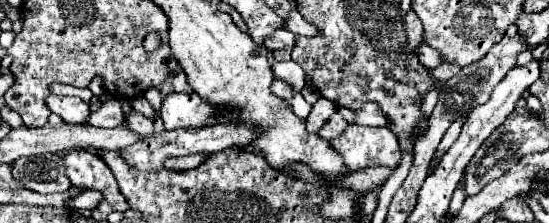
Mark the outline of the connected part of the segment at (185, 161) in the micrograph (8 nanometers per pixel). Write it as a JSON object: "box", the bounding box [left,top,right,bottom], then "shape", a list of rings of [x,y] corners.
{"box":[167,154,205,170],"shape":[[[197,154],[197,156],[187,156],[187,158],[169,158],[167,168],[169,170],[191,170],[197,168],[201,162],[205,160],[205,154]]]}

